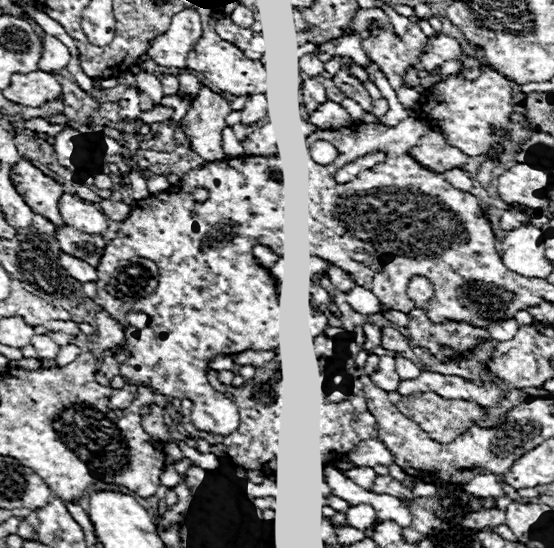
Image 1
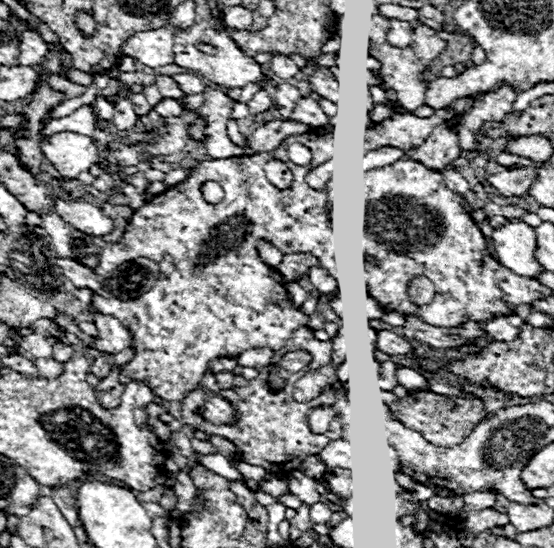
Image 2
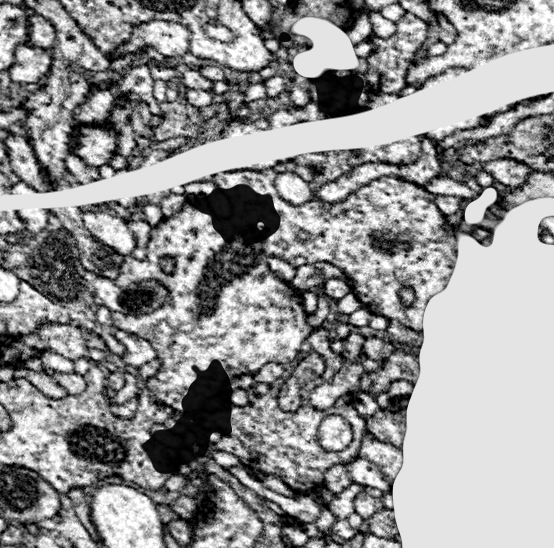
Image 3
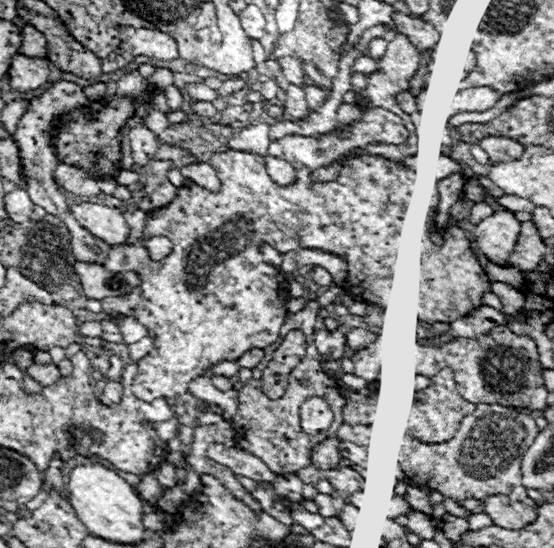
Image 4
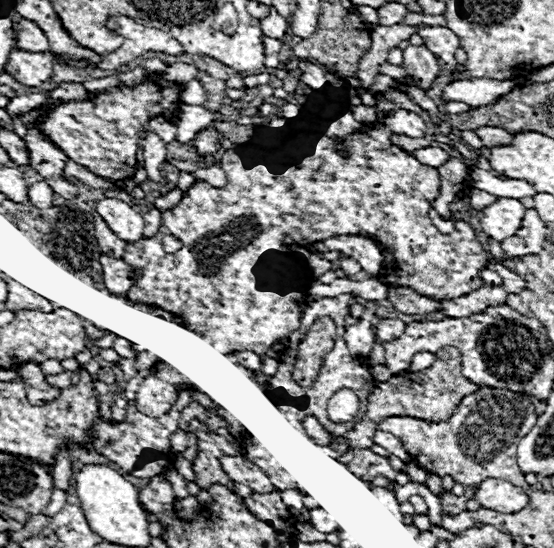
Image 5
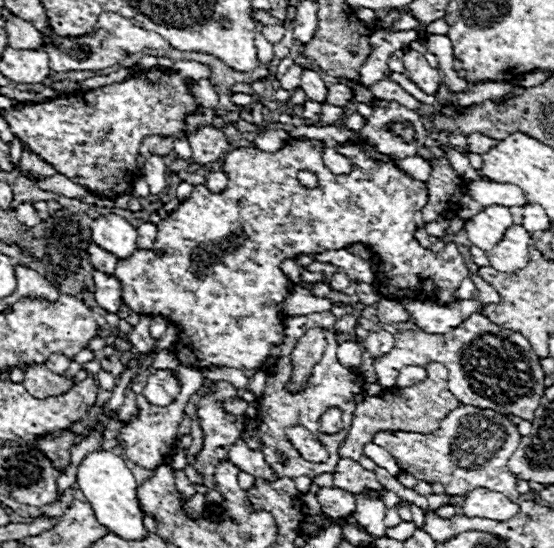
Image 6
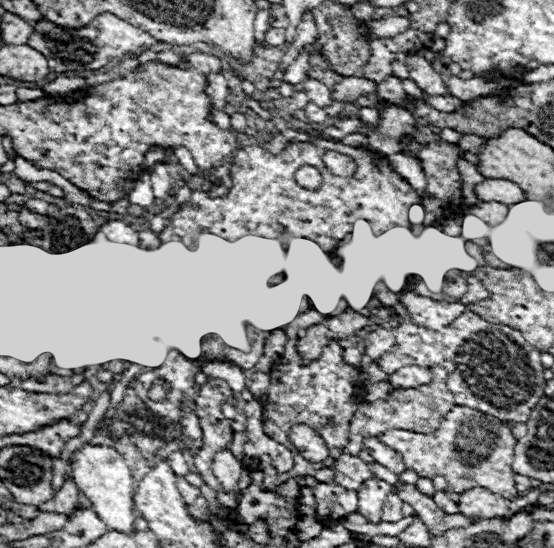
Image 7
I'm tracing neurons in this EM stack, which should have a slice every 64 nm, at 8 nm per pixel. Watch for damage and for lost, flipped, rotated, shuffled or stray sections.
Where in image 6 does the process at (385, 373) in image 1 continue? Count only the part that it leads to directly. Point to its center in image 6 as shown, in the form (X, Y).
(492, 368)

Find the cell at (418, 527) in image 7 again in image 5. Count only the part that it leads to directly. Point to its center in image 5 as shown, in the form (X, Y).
(427, 541)

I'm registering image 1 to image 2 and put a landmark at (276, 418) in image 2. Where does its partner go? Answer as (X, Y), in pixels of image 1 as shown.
(271, 420)

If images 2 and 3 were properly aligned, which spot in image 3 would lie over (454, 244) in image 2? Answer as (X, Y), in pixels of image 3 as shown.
(441, 257)

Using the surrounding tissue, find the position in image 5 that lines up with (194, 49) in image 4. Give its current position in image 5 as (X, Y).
(208, 48)

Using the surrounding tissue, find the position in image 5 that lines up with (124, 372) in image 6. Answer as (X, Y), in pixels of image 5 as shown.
(117, 381)

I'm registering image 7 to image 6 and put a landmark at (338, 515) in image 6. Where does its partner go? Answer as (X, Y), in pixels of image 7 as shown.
(338, 515)

